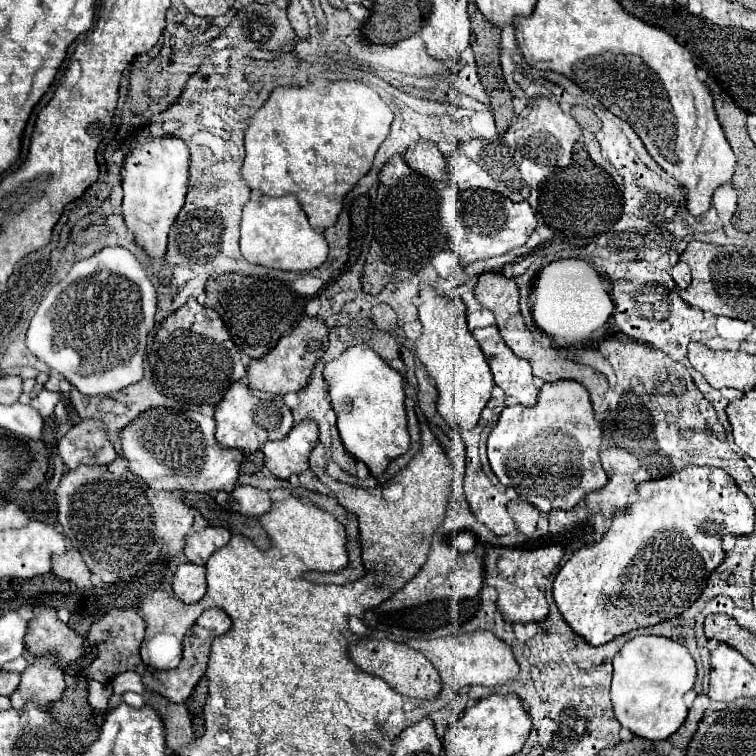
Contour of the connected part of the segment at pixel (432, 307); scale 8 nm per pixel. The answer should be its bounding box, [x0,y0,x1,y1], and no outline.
[416,286,494,430]

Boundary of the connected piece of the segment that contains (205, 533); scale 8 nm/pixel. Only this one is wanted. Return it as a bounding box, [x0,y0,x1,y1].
[186,526,230,566]

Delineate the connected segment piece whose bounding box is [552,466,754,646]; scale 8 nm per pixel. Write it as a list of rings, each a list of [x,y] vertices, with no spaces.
[[[686,466],[666,478],[650,480],[638,486],[638,498],[612,518],[604,538],[598,544],[580,548],[560,568],[552,586],[554,602],[570,630],[578,632],[584,642],[602,646],[616,636],[622,636],[620,624],[616,626],[616,610],[612,610],[612,600],[626,600],[628,592],[646,592],[648,584],[706,584],[712,570],[716,570],[724,560],[722,538],[726,535],[747,535],[752,530],[752,502],[736,486],[728,472],[710,466]]]

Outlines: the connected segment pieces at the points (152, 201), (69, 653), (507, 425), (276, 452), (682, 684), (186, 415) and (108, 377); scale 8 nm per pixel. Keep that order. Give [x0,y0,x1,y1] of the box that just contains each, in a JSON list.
[[122,128,188,286],[24,608,84,666],[488,380,608,514],[264,420,316,480],[612,636,696,740],[120,408,242,492],[26,246,156,396]]

